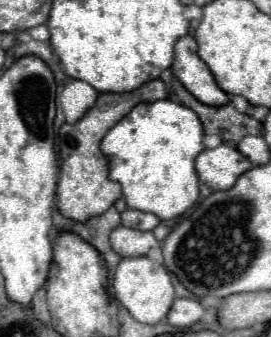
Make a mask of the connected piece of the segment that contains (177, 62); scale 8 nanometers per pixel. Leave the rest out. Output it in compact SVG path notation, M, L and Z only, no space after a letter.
M182 37L176 43L176 59L172 63L172 73L200 103L212 107L226 105L230 97L216 85L208 65L198 57L196 49L198 45L194 37Z

